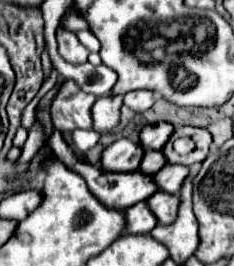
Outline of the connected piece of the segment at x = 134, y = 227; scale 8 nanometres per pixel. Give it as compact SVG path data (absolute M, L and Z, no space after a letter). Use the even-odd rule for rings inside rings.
M136 203L126 209L126 233L150 233L156 225L156 217L146 203Z

